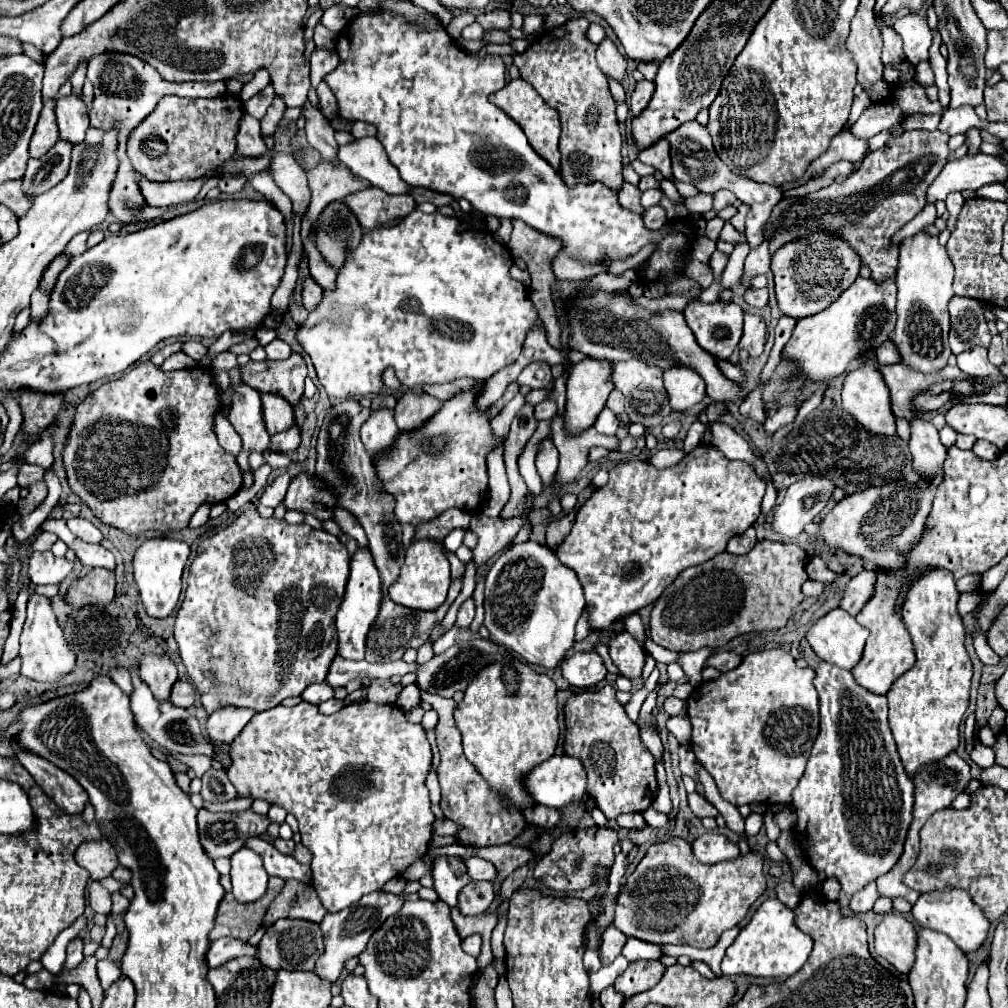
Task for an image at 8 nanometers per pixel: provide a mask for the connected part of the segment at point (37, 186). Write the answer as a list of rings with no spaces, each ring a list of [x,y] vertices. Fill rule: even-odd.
[[[59,140],[45,156],[27,162],[27,170],[23,176],[23,192],[31,196],[31,200],[53,186],[57,186],[69,172],[71,162],[71,144]]]

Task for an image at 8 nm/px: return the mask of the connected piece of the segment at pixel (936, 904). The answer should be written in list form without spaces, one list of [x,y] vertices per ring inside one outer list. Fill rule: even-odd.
[[[949,888],[949,890],[935,890],[925,892],[919,896],[919,900],[913,904],[913,916],[919,922],[919,926],[927,926],[935,932],[947,934],[963,952],[979,950],[989,934],[989,920],[983,914],[983,910],[971,900],[969,892],[963,888]]]

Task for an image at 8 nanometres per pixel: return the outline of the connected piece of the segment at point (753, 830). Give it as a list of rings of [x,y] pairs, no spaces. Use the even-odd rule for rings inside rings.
[[[749,814],[749,818],[745,820],[745,834],[747,836],[755,836],[763,826],[763,816],[761,814]]]

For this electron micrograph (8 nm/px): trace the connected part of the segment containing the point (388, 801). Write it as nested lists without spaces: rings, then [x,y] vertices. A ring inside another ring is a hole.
[[[361,700],[357,704],[349,704],[347,708],[343,706],[333,716],[323,716],[317,710],[317,706],[309,704],[309,702],[301,702],[293,708],[277,706],[277,708],[255,714],[251,718],[251,722],[247,724],[247,728],[243,728],[243,732],[233,740],[229,754],[231,754],[231,766],[229,766],[227,774],[229,774],[231,784],[237,788],[239,796],[265,798],[269,804],[277,804],[297,818],[303,844],[313,852],[313,862],[311,862],[313,880],[311,880],[311,884],[317,890],[321,904],[329,912],[339,912],[351,904],[359,902],[361,896],[375,892],[375,890],[381,890],[387,880],[399,878],[415,860],[425,856],[427,846],[429,846],[431,836],[433,836],[433,822],[435,822],[435,816],[431,812],[431,802],[429,802],[429,790],[425,786],[425,776],[429,772],[433,754],[431,754],[431,744],[427,742],[421,724],[411,724],[399,706],[395,706],[395,704],[381,706],[381,704],[375,704],[369,700]]]

